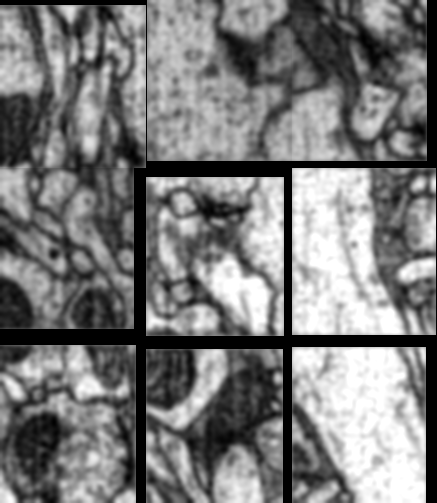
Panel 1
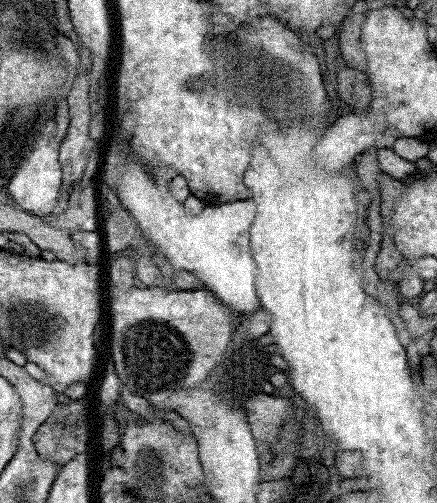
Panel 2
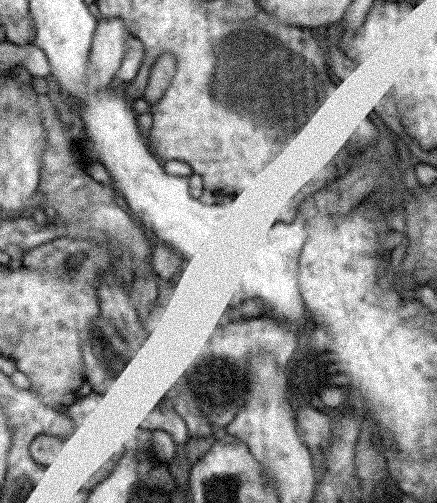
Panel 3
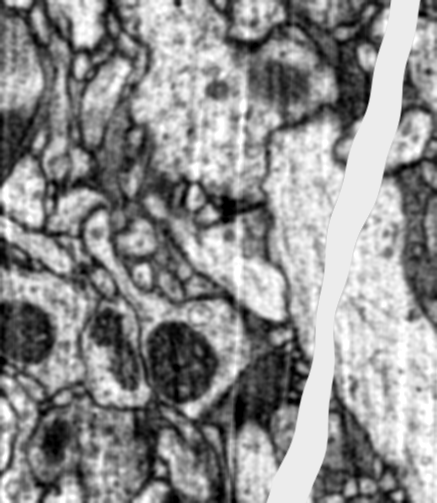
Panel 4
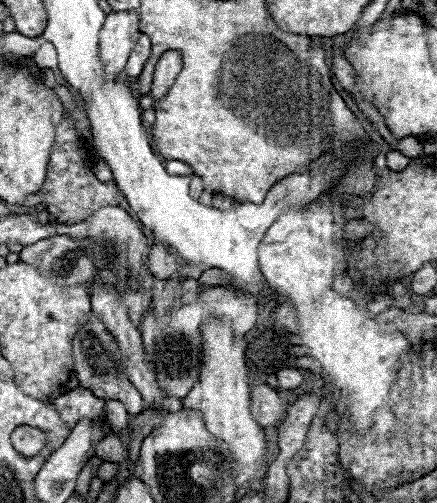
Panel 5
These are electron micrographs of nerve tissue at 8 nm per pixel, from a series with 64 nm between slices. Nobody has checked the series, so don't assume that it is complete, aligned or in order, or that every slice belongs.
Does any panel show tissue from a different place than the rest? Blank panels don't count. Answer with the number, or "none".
none

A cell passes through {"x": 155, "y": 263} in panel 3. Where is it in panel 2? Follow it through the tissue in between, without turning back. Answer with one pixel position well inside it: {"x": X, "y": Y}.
{"x": 150, "y": 274}

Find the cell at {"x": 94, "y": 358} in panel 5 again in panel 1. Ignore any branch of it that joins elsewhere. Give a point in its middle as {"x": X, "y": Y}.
{"x": 95, "y": 318}

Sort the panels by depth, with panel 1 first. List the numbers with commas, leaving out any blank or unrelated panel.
1, 4, 2, 3, 5

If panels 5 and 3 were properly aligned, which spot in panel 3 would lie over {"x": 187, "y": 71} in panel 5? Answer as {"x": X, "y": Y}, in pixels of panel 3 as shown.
{"x": 182, "y": 72}

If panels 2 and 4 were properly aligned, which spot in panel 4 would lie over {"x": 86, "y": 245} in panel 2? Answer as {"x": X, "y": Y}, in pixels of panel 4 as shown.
{"x": 72, "y": 253}

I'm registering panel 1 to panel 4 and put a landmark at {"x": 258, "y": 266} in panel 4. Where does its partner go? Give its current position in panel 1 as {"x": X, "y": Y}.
{"x": 240, "y": 269}

